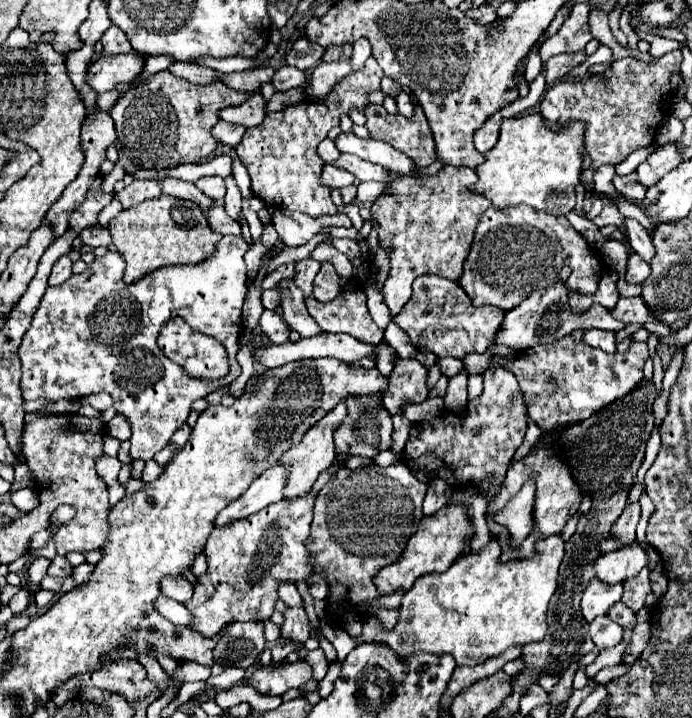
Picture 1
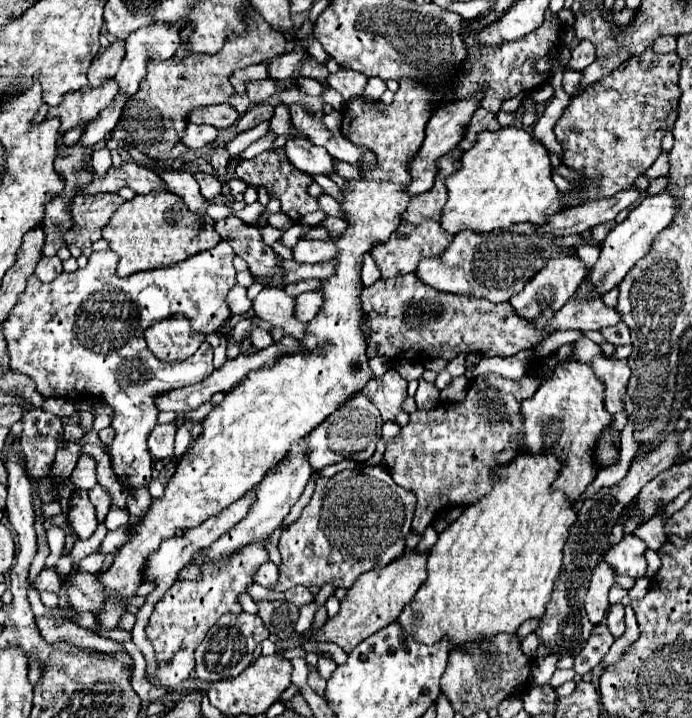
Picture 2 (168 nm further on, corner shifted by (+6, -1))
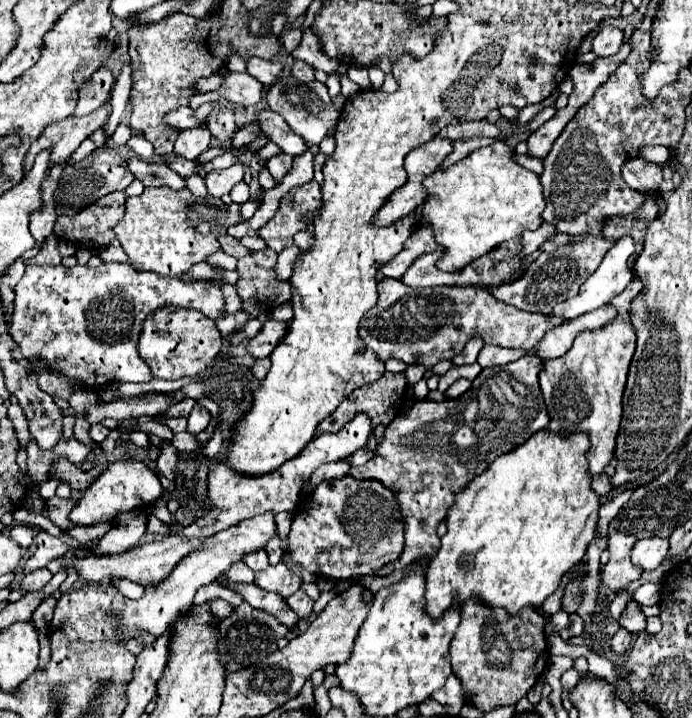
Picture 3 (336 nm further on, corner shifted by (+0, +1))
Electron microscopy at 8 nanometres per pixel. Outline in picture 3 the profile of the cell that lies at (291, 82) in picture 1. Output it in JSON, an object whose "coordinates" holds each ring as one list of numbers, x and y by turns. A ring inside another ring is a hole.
{"coordinates":[[228,73,220,85,220,89,206,94,195,95,189,107,198,109,204,103,216,101,216,99,228,99,238,105,256,105,264,95,264,85,250,77,248,73]]}

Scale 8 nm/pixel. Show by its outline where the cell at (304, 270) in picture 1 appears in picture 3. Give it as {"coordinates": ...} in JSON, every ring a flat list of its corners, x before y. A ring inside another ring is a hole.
{"coordinates":[[284,303,280,307,276,307,274,311,270,311,270,317,276,321,290,321,292,319,292,307,290,303]]}

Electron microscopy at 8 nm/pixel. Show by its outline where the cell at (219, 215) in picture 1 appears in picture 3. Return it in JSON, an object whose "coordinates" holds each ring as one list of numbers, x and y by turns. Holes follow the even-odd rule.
{"coordinates":[[126,159,124,161,128,165,128,169,134,173,136,179,140,179,146,187,154,185,168,185,174,189,182,189,184,187,184,177,180,177,178,173,174,173,166,163,148,163,142,159]]}

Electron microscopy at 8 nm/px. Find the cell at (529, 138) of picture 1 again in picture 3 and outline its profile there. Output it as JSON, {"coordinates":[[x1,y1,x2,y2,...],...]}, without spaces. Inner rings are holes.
{"coordinates":[[494,141,488,147,476,149,472,155,454,163,452,167,440,169,424,179,426,199,416,209,416,219,422,225,432,227,436,243,444,247,444,253,436,263,436,267,440,271,450,271,450,273,462,271,474,259,486,255,488,251,494,251,500,243,510,241,514,237,520,237,522,231,526,231,526,229,534,231,542,225,540,215,542,215,546,203,542,197,540,179,536,173,516,165,512,161,512,153,514,153,514,149,510,149,504,141]]}

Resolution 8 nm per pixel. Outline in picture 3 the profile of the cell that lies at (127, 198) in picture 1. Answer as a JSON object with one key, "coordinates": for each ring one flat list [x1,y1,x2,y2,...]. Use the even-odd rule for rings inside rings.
{"coordinates":[[116,191,82,209,74,217,58,217,54,233,58,239,86,249,100,249,116,239,112,231,124,215,126,195]]}

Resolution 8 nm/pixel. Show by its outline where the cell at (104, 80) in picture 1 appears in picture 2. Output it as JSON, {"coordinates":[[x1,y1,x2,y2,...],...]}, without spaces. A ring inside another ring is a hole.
{"coordinates":[[116,79,104,81,98,89,78,89,78,93,66,93,62,99,62,105,50,107,48,117,60,117,62,119,62,133,76,125,84,125,92,121,102,109,106,109,112,99,118,93]]}

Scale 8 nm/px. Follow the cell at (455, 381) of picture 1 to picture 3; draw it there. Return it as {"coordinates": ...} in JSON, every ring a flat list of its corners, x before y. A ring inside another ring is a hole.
{"coordinates":[[472,337,472,339,466,343,466,347,464,347,464,351,460,353,460,357,456,359,456,363,462,363,462,365,466,365,466,363,476,363,476,357,478,357,478,353,480,353,482,347,484,347,484,341]]}

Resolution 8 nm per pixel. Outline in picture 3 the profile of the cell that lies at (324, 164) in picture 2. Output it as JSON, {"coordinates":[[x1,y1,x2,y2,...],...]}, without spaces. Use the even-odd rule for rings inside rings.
{"coordinates":[[262,109,256,119,254,119,260,127,260,131,272,141,276,143,284,153,296,157,296,155,302,155,306,151,306,143,304,139,300,139,300,135,296,135,280,115,276,115,274,111,270,109]]}

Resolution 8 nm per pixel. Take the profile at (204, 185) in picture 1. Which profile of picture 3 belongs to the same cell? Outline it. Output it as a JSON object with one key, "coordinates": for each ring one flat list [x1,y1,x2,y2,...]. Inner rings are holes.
{"coordinates":[[236,163,228,169,222,171,212,171,206,175,206,189,212,197,222,197,226,193,230,193,230,189,242,181,244,175,244,165]]}

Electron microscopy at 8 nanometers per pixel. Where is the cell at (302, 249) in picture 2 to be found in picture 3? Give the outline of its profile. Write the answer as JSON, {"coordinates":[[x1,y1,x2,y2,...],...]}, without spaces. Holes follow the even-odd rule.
{"coordinates":[[290,245,290,247,286,247,284,251,280,251,280,255,278,255,278,263,276,263,276,267,274,267,276,277,278,277,280,281,288,281,288,279,290,279,294,259,296,259,300,253,302,253,302,251,300,251,296,245]]}

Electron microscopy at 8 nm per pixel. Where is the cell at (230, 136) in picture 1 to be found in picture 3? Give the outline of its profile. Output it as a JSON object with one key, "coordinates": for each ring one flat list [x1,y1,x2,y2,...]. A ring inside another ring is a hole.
{"coordinates":[[206,127,186,129,186,131,180,131,174,143,174,153,188,161,196,161,198,155,208,149,208,145,210,145,210,131]]}

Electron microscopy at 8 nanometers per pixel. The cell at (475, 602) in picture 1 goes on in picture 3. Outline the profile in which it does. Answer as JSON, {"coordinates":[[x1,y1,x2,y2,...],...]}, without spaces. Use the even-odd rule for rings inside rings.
{"coordinates":[[544,429,538,431,536,435,532,435,524,445,516,447,514,451,500,455,482,475,478,475,476,479,470,481,470,485,460,491,452,503,452,507,448,507,446,511,446,535,442,537,442,547,440,551,432,557,430,565,428,565,428,575,426,575,426,611,430,617,438,619,450,605,452,605,452,597,458,595,460,603,466,603,470,597,482,599,482,603,486,603,488,607,504,607,508,613,518,613,520,609,532,605,532,607,540,607,544,603,544,599,548,595,552,595,556,591,556,587,560,585,562,575,574,567,576,563,580,563,586,555,588,545,594,539,594,531,596,531,596,523,598,523,598,509,600,509,600,495,596,495,590,487,592,477,588,475,588,459,586,459,586,451,588,451,590,443,588,443,588,435,584,433,572,433,570,437,562,437,562,435,552,435,552,431]]}

